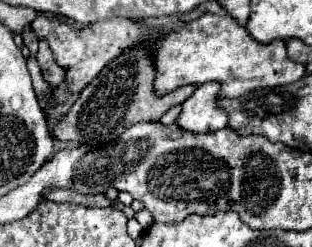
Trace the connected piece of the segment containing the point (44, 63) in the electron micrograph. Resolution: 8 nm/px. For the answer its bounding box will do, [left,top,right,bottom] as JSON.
[38,42,64,88]

